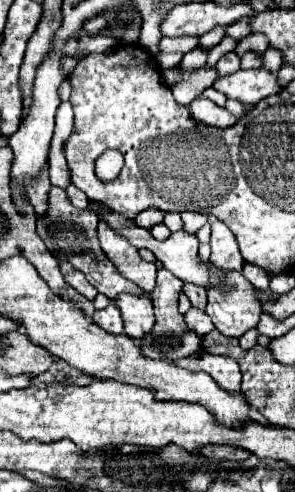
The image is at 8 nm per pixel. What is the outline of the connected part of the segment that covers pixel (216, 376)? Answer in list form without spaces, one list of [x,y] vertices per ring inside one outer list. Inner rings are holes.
[[[199,350],[193,356],[177,360],[175,366],[191,370],[191,372],[199,372],[199,370],[207,372],[219,384],[219,388],[223,388],[227,392],[239,392],[241,390],[239,364],[229,356],[213,356],[213,354]]]

